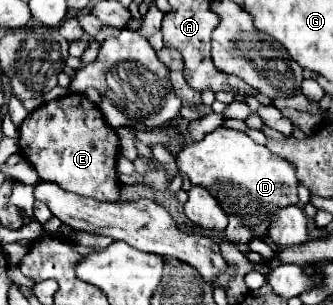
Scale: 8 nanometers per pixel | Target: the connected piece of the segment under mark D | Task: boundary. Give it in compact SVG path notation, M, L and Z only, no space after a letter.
M218 127L216 131L212 131L210 135L206 135L204 141L188 145L176 157L176 161L178 161L178 169L190 177L192 185L206 187L210 191L210 195L214 195L218 199L218 203L222 205L222 209L224 209L226 215L238 217L243 226L251 229L258 227L258 225L270 227L278 209L288 207L288 205L298 205L298 185L300 183L298 183L298 177L296 177L296 167L290 161L286 161L284 157L270 153L264 145L254 143L242 131L220 129Z

